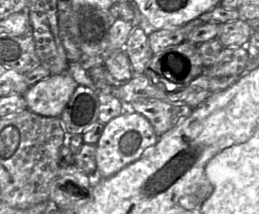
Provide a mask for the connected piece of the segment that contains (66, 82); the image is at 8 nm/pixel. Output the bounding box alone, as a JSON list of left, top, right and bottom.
[25,72,77,117]

